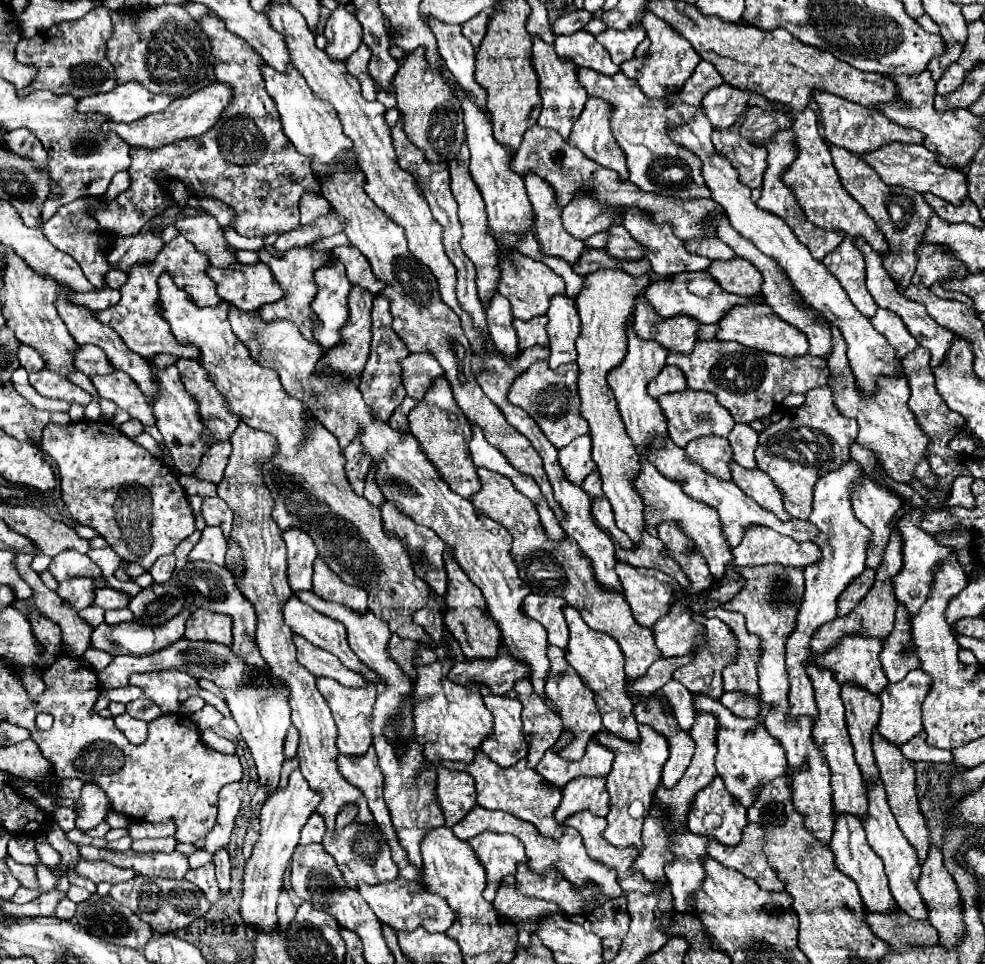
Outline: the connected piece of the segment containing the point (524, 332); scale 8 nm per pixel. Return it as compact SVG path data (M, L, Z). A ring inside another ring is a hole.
M536 317L532 321L522 321L522 319L514 319L514 329L518 331L518 339L520 339L520 347L548 347L548 335L546 335L546 323L548 317Z

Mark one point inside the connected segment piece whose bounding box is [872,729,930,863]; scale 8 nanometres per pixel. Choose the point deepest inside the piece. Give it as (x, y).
(899, 777)

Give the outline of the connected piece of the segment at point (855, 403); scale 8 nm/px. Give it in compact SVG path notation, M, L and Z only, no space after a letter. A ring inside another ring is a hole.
M820 317L822 323L826 323L832 331L832 351L826 357L828 369L830 369L830 379L828 379L828 387L832 389L834 395L834 403L838 407L838 411L844 417L856 419L858 421L858 437L856 443L868 451L872 451L882 469L894 479L894 481L902 481L902 483L910 483L912 477L922 479L928 487L936 485L936 477L930 471L930 465L926 461L926 445L928 445L928 437L920 431L920 427L916 425L916 417L914 413L908 409L908 397L910 397L910 387L906 377L900 375L884 375L884 379L878 379L878 391L870 397L862 395L858 385L856 385L856 377L854 371L848 363L846 357L846 343L844 337L840 335L840 329L832 323L828 323L826 319Z

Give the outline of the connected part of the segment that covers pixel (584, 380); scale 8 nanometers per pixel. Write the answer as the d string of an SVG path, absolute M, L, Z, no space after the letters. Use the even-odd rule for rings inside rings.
M614 267L600 269L588 277L584 277L584 285L576 297L576 309L582 321L582 335L576 341L578 349L578 395L580 395L580 415L588 421L590 425L590 435L592 435L592 459L598 465L598 471L602 475L602 487L604 495L610 501L614 515L616 515L616 525L630 535L634 543L640 541L640 535L644 531L644 503L636 489L632 487L632 479L640 471L640 461L638 453L626 435L624 423L620 421L620 413L614 401L614 395L608 387L606 375L608 371L616 369L624 361L626 355L626 331L628 331L628 321L634 313L638 295L648 287L650 275L640 275L640 279L632 279L626 271L616 271Z

